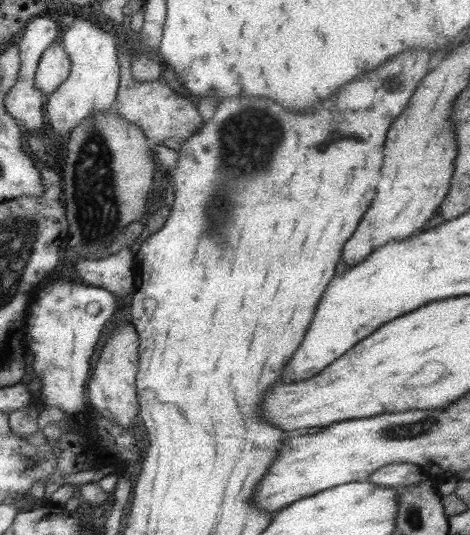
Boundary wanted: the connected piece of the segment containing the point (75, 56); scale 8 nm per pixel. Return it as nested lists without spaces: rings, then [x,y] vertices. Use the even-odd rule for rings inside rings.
[[[77,19],[73,24],[60,30],[58,41],[67,53],[70,73],[67,80],[44,100],[45,125],[49,124],[57,134],[61,136],[69,135],[80,122],[83,122],[93,112],[98,112],[98,110],[104,112],[104,110],[114,107],[120,71],[115,50],[115,47],[117,47],[115,44],[116,38],[117,36],[113,36],[113,33],[109,34],[102,29],[98,29],[85,19]]]

